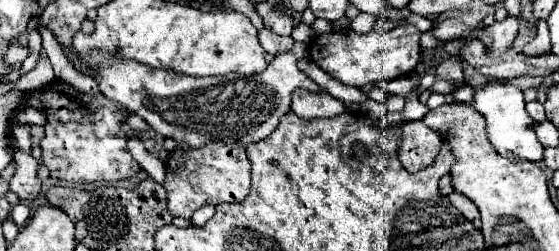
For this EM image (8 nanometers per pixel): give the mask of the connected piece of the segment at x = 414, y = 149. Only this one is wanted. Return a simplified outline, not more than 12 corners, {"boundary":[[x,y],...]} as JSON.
{"boundary":[[388,120],[402,130],[398,160],[410,172],[440,152],[438,132],[420,120]]}

